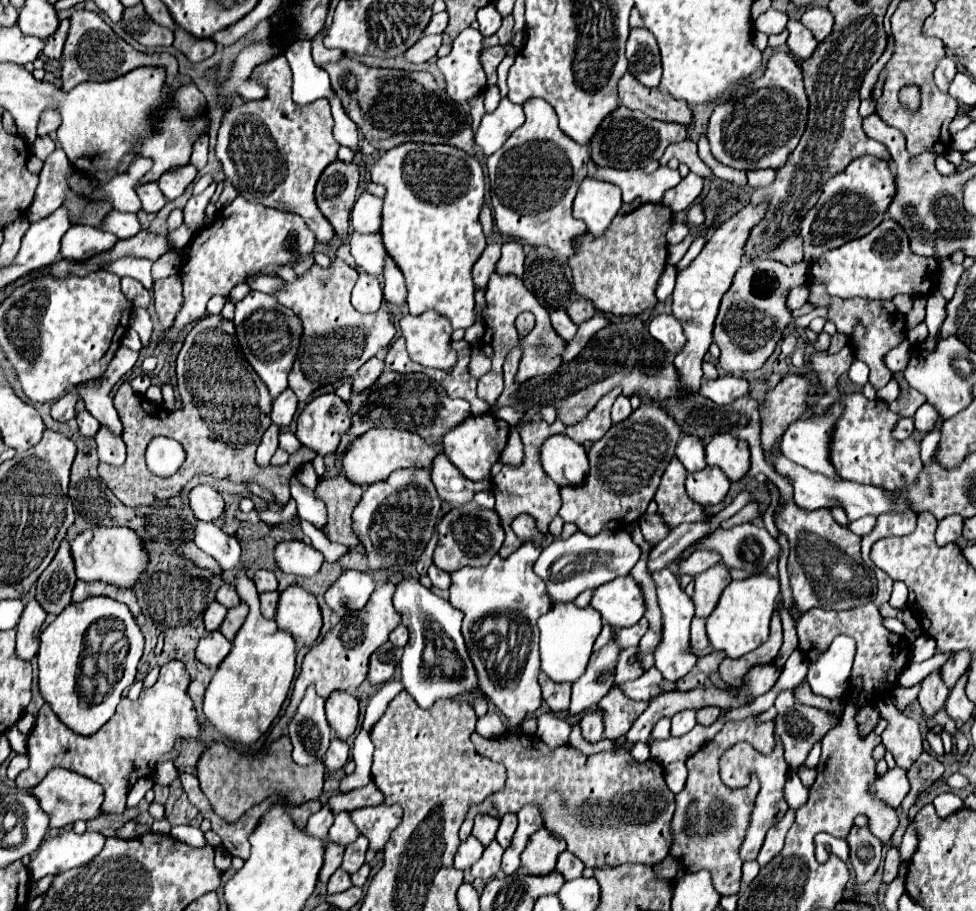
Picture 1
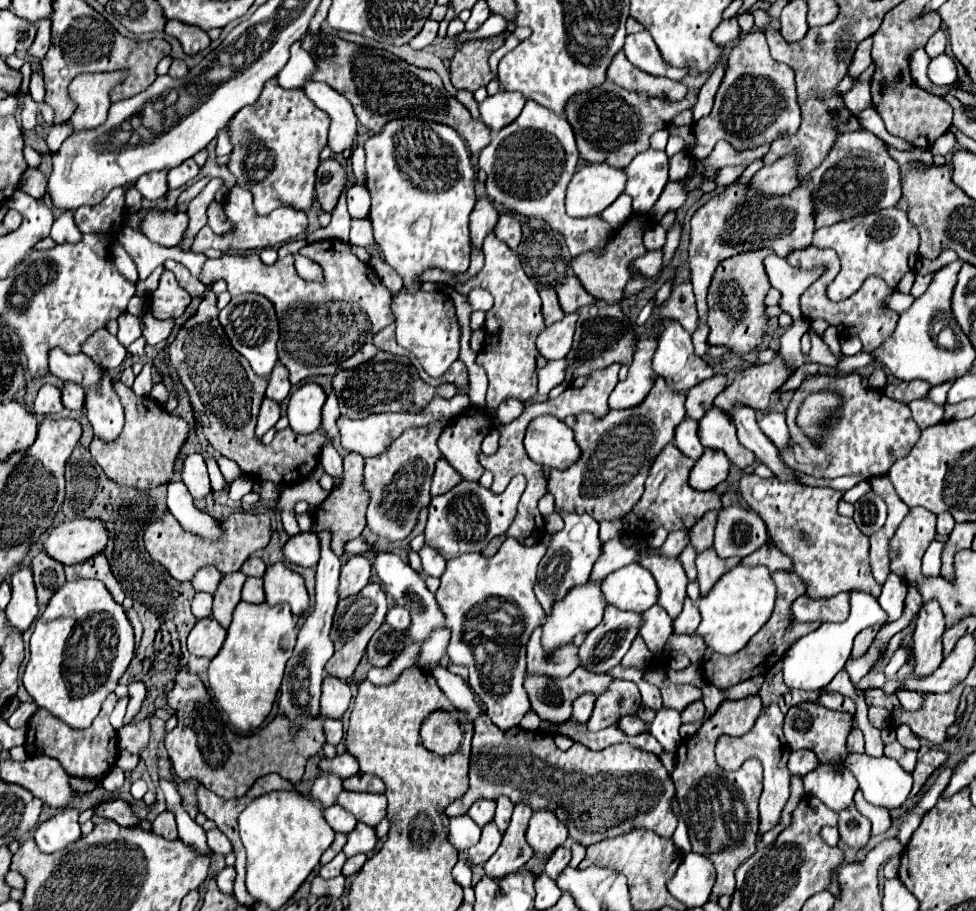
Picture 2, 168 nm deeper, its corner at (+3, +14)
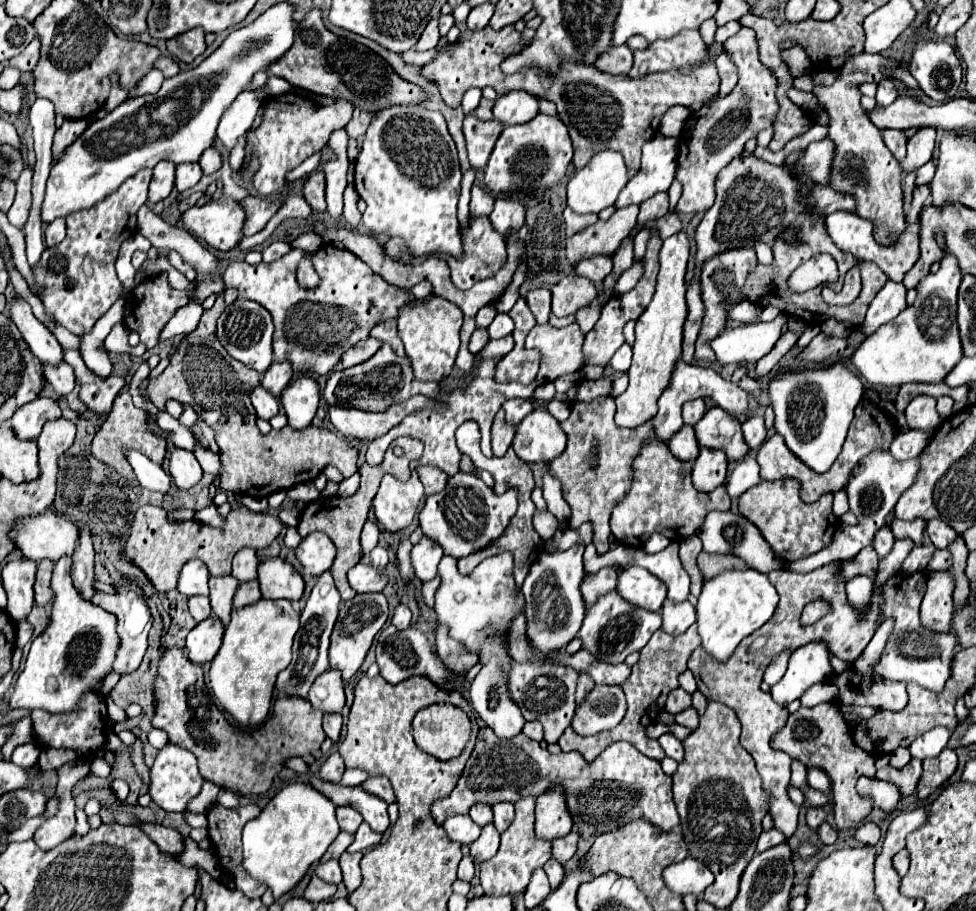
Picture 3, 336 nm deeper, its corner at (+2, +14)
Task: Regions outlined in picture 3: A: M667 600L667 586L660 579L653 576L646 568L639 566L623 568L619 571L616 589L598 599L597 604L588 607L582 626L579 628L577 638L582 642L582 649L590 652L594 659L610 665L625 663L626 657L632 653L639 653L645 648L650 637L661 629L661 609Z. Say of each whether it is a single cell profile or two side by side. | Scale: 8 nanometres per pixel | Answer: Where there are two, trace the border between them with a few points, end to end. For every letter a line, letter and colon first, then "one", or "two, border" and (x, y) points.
A: two, border (615, 590), (634, 606), (659, 612)

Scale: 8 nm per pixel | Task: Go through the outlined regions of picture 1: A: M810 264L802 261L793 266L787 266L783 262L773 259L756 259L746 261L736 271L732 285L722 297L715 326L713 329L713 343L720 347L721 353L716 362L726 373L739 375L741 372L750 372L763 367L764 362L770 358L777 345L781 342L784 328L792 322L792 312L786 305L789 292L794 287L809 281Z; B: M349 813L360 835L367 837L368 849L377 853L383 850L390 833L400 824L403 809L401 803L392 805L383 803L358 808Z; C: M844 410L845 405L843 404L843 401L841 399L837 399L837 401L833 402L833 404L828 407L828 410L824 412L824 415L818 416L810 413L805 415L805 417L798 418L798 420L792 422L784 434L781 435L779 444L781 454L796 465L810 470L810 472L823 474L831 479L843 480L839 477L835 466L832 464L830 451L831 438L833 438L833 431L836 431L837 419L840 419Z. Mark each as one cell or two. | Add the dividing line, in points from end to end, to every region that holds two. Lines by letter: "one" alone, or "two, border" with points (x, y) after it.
A: one
B: one
C: one

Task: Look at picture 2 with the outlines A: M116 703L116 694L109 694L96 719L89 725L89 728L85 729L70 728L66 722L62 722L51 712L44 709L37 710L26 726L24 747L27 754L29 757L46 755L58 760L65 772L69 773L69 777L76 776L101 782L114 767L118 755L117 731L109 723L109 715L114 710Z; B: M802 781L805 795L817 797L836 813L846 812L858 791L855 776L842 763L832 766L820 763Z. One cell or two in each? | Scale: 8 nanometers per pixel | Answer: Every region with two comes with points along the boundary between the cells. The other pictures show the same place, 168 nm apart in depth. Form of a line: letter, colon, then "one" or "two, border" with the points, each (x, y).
A: one
B: one

